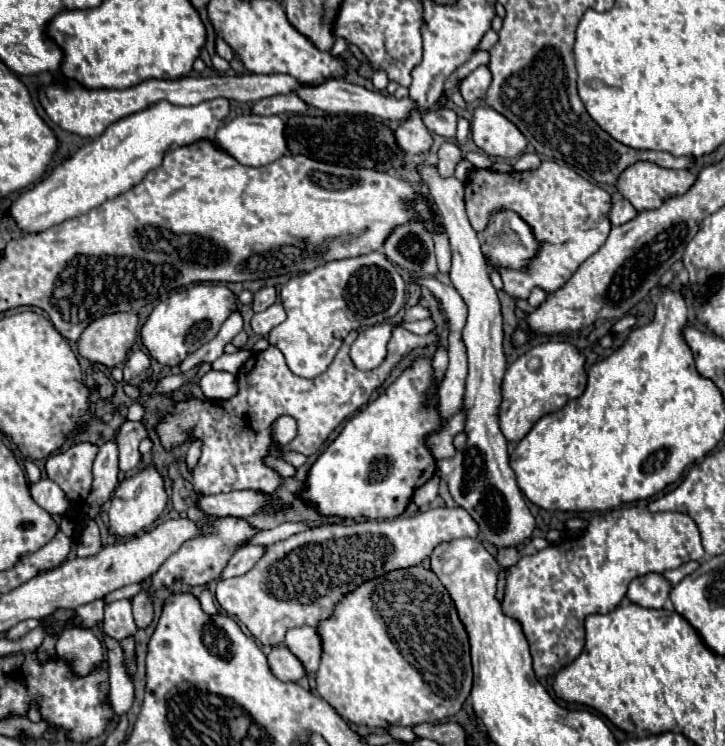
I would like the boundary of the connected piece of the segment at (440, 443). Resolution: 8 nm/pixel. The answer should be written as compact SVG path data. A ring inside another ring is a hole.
M462 410L458 414L454 414L452 418L446 420L446 424L442 424L436 432L428 434L424 438L424 444L432 450L432 456L436 460L442 460L442 458L450 458L454 456L454 446L452 446L452 438L462 432L464 428L464 414Z

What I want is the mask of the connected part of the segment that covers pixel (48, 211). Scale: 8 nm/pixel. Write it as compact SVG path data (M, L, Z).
M216 98L216 100L200 102L196 106L174 106L170 102L158 102L142 112L126 116L126 118L114 122L112 126L108 126L108 130L100 138L90 140L90 144L84 144L72 158L66 158L64 162L60 162L44 180L36 182L34 188L20 192L18 198L10 202L8 214L20 232L30 232L30 234L48 230L70 218L82 216L82 214L90 212L92 208L100 206L102 202L112 200L112 198L128 192L132 186L136 186L152 168L158 168L162 164L162 156L166 150L170 150L174 146L178 148L178 146L192 144L200 138L212 140L220 122L226 118L226 114L228 114L228 100Z

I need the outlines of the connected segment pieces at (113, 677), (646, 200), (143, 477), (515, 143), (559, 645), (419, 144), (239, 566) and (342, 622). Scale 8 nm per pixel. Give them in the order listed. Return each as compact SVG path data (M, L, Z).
M98 624L102 644L106 646L106 658L110 662L110 702L116 716L122 716L130 710L134 702L134 684L128 676L128 666L124 658L122 644L104 632L104 624Z
M636 162L620 174L616 188L638 212L644 212L660 208L670 196L688 192L694 180L690 170L666 170L652 162Z
M144 468L142 472L134 474L132 478L120 482L120 486L114 490L112 504L110 504L110 534L112 536L136 536L144 530L148 530L154 520L162 514L166 508L168 496L164 492L164 480L158 474L156 468Z
M492 108L474 110L472 140L486 156L494 158L518 158L526 150L522 132Z
M630 506L630 508L616 508L616 510L610 510L606 514L598 514L594 516L590 522L588 522L588 528L584 530L584 534L578 538L578 540L570 540L570 542L562 542L562 544L550 544L548 548L540 550L538 554L532 554L532 556L522 556L518 560L518 564L514 564L512 568L506 570L506 592L504 592L504 600L502 600L502 608L504 608L504 614L516 618L520 624L522 624L522 630L528 638L528 644L530 644L530 652L532 652L532 658L534 658L534 674L536 678L544 678L544 676L554 676L558 674L564 666L572 664L572 660L576 660L576 656L580 656L580 652L584 650L584 618L590 616L590 614L608 614L612 612L614 608L618 608L620 600L624 598L626 594L626 588L628 584L636 578L636 576L646 576L646 574L662 574L666 570L672 570L672 568L678 568L690 560L696 560L700 562L704 558L704 548L700 544L700 532L698 532L698 526L696 522L682 514L682 512L650 512L646 506Z
M412 112L412 116L408 116L408 120L400 124L395 136L398 146L408 154L424 154L434 142L432 134L428 132L428 128L424 128L424 122L420 120L420 116L416 116L416 112Z
M246 546L246 548L236 550L236 552L232 554L232 558L228 560L224 572L220 574L220 580L246 574L262 554L264 554L264 548L262 548L262 546Z
M414 566L414 568L404 568L404 570L394 570L388 572L386 576L380 576L376 580L368 580L362 586L358 586L354 592L346 594L340 604L336 606L332 618L324 620L318 626L318 632L322 636L322 660L320 660L320 668L316 672L316 688L318 694L332 704L332 708L348 722L354 722L358 726L368 726L368 728L388 728L388 726L418 726L418 724L434 724L434 722L442 722L448 716L454 716L464 700L468 698L470 690L472 690L472 666L470 666L470 646L468 646L468 636L466 630L462 626L462 622L458 620L456 614L456 606L448 594L448 590L440 584L440 580L436 578L436 574L432 570L424 570L422 566Z

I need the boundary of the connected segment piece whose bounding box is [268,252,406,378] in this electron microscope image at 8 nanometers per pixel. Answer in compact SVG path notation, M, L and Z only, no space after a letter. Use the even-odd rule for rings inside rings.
M370 252L294 276L280 294L288 318L268 334L268 342L284 354L296 376L316 378L330 366L350 330L380 324L404 308L406 282L382 252Z

